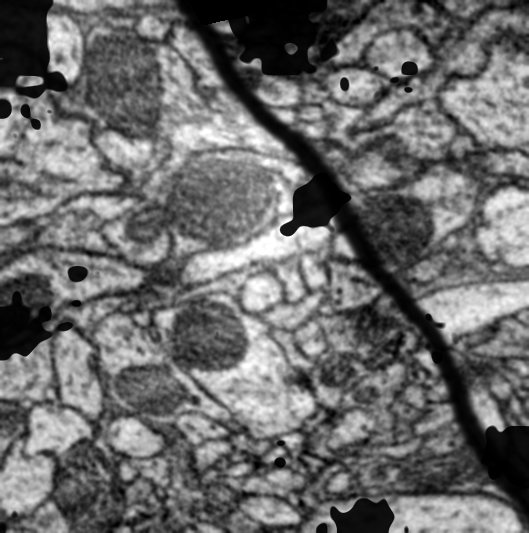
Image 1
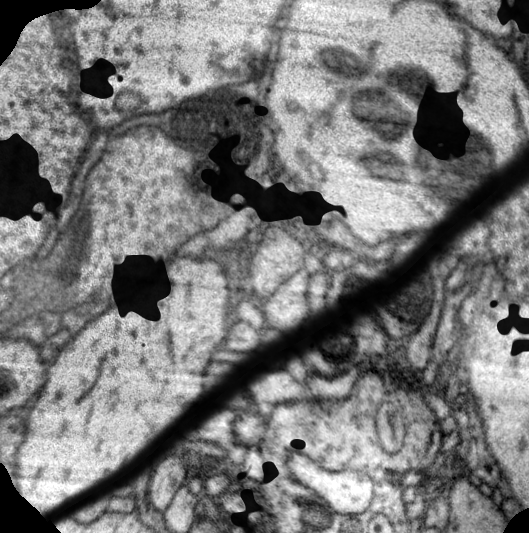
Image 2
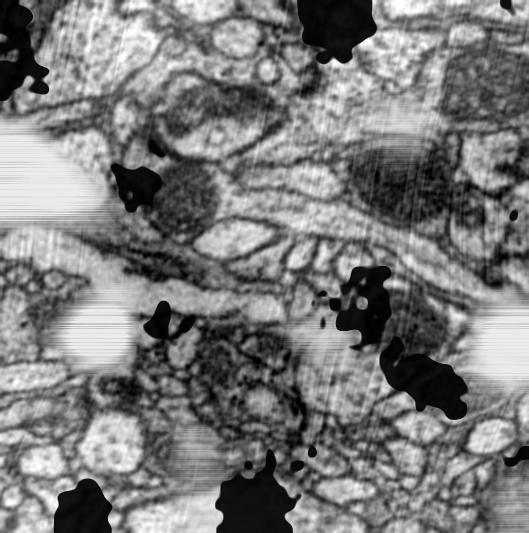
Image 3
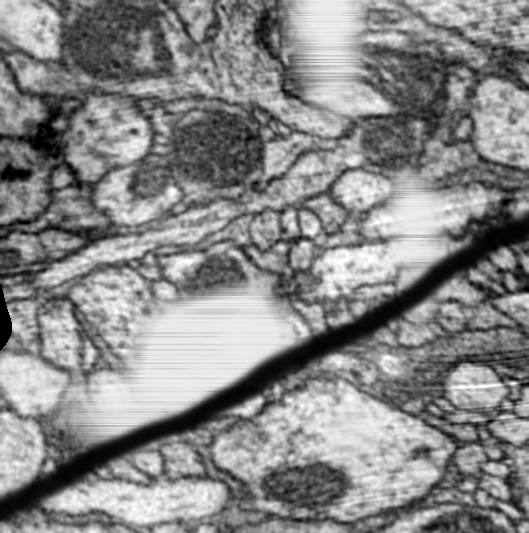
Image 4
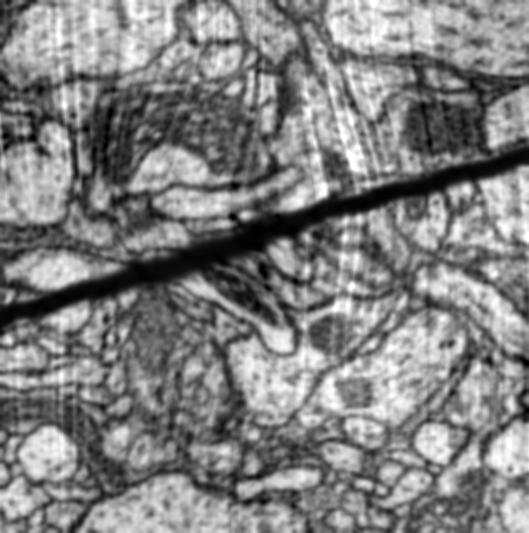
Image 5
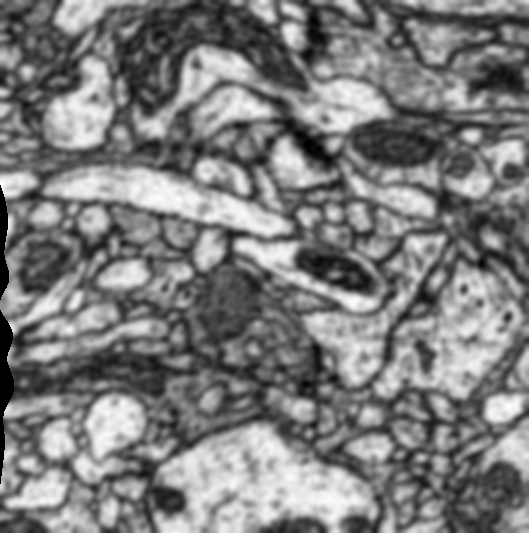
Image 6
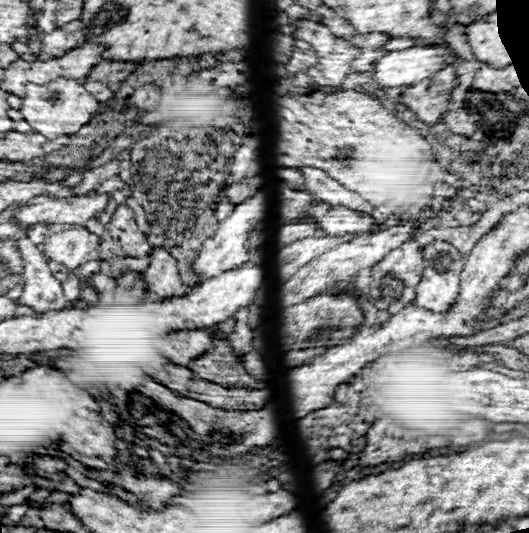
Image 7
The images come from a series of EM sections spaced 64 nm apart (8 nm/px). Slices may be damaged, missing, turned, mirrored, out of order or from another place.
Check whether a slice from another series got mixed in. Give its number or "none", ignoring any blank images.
2

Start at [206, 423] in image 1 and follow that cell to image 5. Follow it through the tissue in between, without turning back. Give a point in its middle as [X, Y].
[366, 434]

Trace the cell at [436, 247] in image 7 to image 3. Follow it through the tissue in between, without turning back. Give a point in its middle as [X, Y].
[482, 154]

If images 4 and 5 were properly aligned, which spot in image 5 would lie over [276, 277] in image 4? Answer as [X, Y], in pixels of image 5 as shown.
[271, 303]

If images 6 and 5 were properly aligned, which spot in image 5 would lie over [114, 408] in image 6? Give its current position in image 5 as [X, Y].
[51, 445]

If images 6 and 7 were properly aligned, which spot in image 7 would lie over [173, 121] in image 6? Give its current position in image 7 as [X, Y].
[162, 390]

